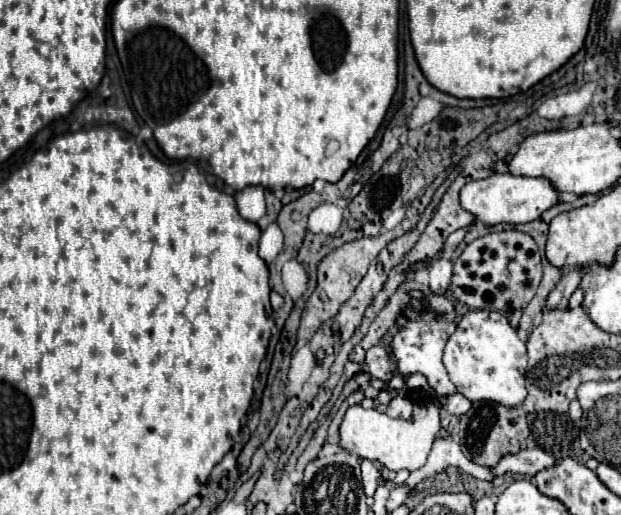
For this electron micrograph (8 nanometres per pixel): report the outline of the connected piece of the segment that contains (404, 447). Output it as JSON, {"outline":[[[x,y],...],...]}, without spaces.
{"outline":[[[434,401],[416,403],[414,419],[392,419],[386,413],[376,409],[364,409],[362,405],[348,407],[342,423],[340,423],[340,447],[358,455],[360,459],[378,461],[382,467],[390,471],[400,469],[420,469],[426,463],[426,457],[432,449],[432,443],[440,431],[440,407]]]}

